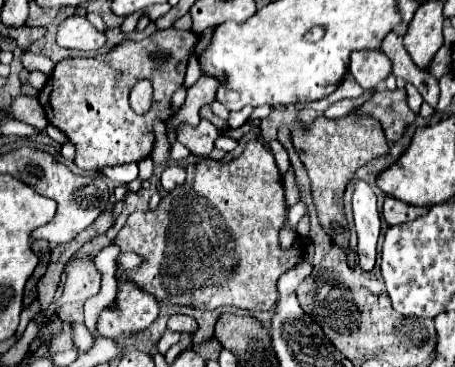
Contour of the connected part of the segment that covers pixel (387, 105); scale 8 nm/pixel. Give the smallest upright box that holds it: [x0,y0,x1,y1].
[357,88,415,142]

